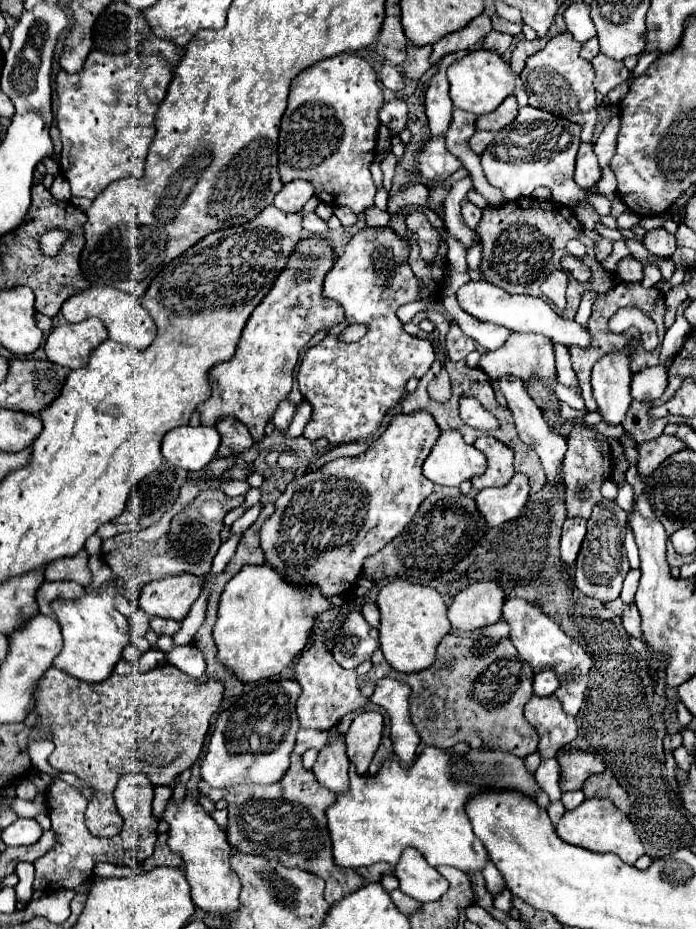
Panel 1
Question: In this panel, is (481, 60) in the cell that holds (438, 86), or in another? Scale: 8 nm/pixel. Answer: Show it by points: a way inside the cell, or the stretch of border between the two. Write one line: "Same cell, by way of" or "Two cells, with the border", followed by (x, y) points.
Two cells, with the border (454, 108), (450, 96), (450, 83), (448, 82), (448, 78), (446, 78), (446, 72), (447, 69), (457, 59), (464, 57), (468, 52)

